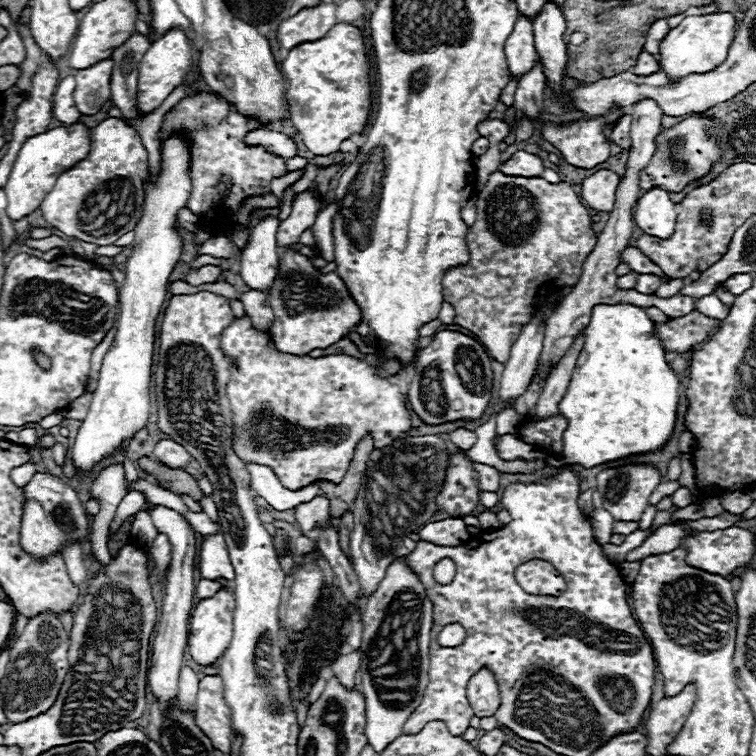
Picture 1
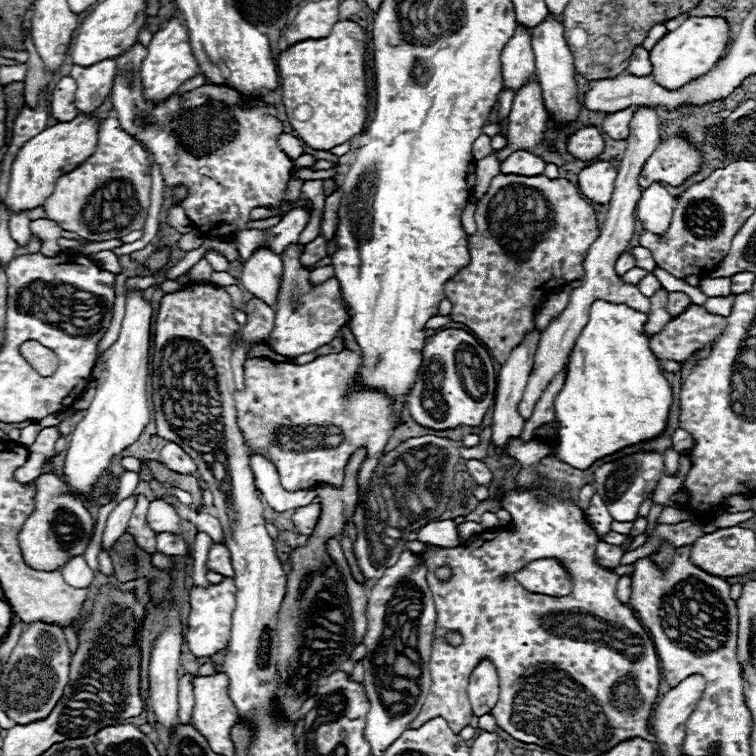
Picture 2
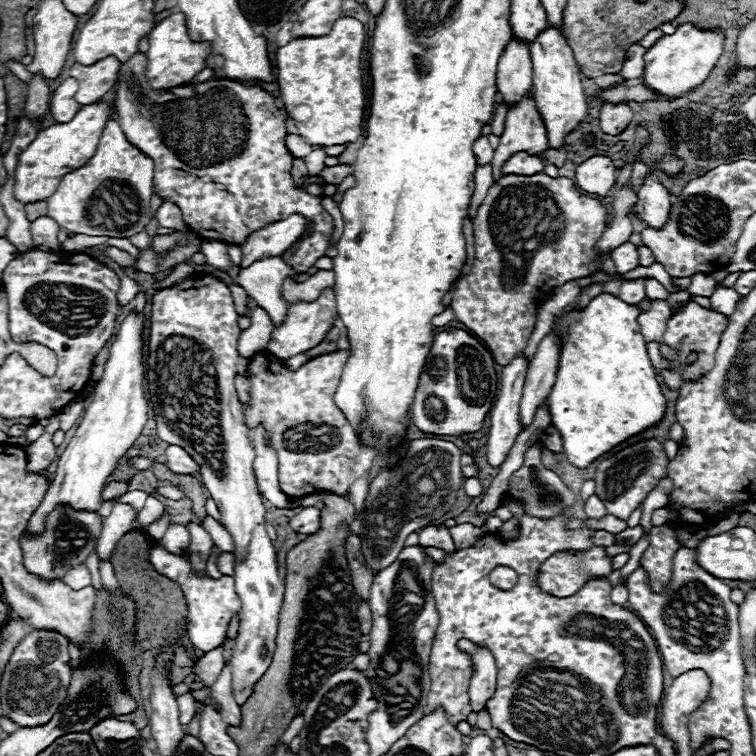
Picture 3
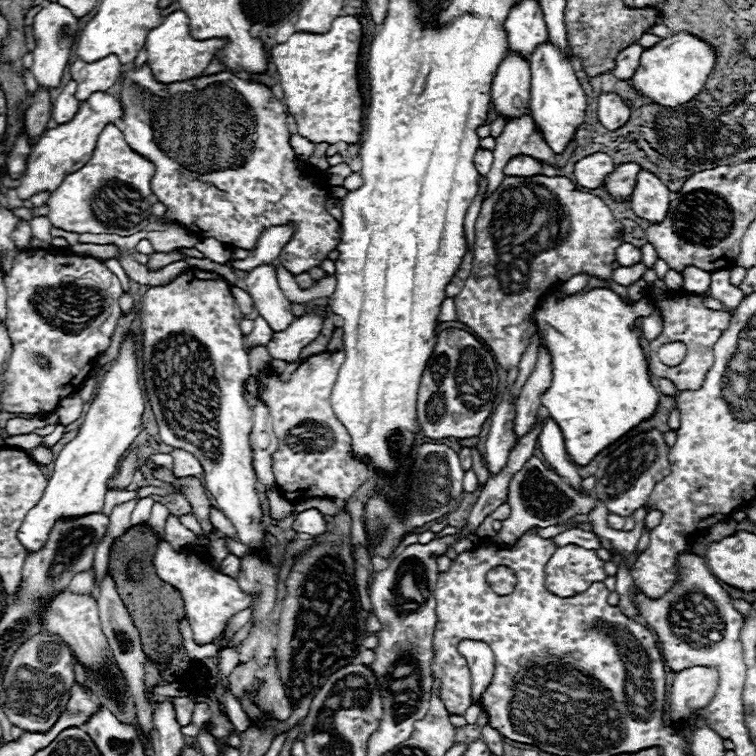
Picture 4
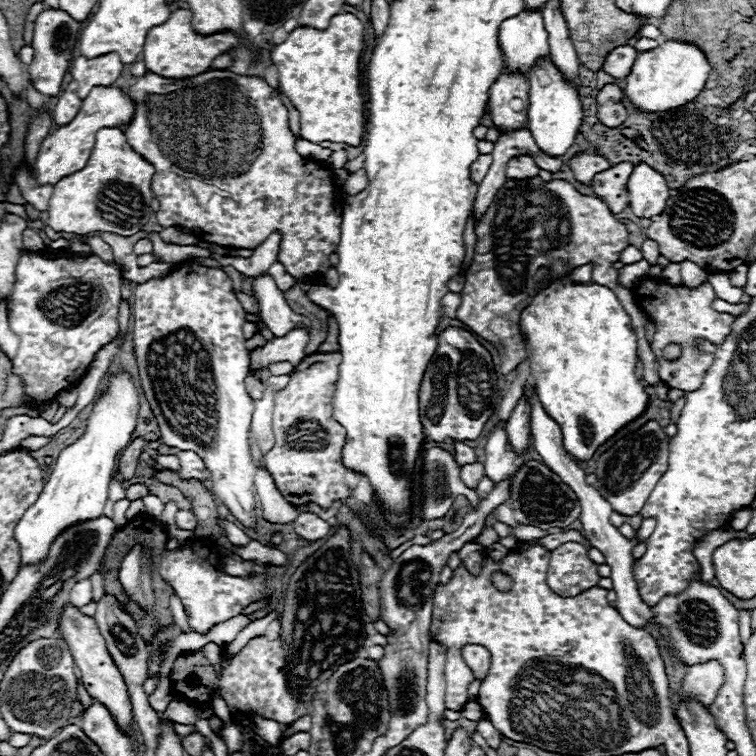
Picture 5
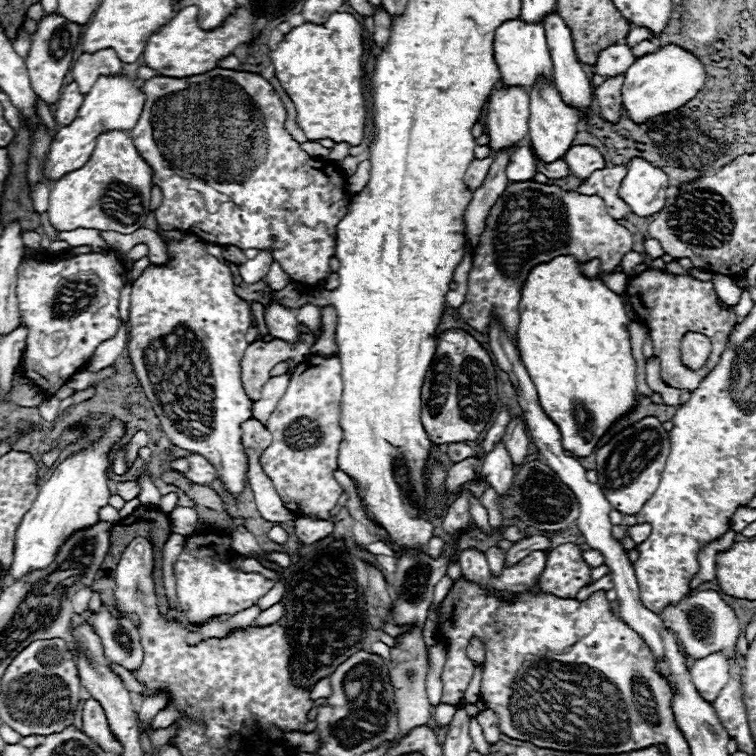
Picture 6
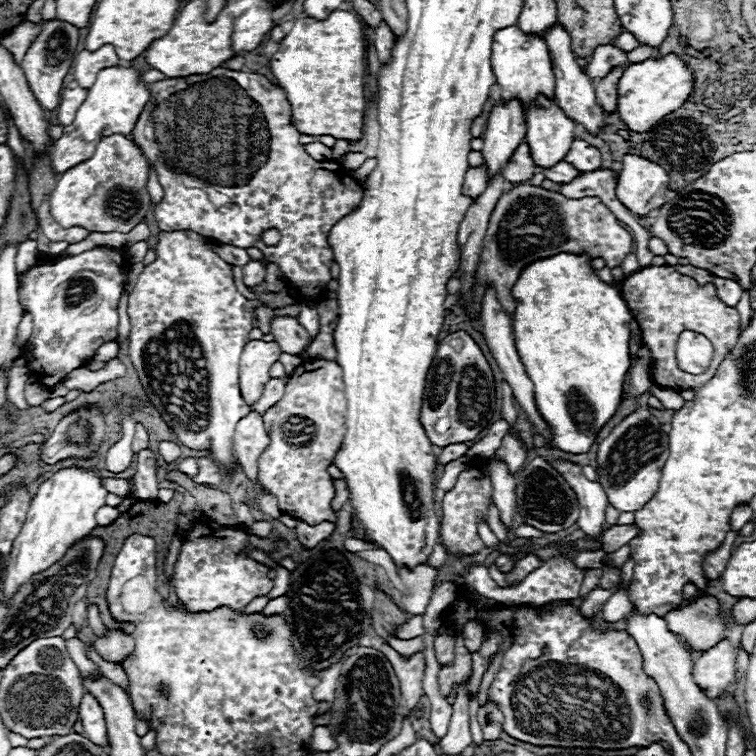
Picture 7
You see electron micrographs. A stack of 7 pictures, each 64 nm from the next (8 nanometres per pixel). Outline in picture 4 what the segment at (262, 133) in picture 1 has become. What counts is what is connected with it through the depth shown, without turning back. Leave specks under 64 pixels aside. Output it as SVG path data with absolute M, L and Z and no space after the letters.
M298 134L290 136L290 146L292 146L292 150L296 152L298 158L308 158L314 152L314 148L316 148L314 144L310 144L306 138L302 138Z

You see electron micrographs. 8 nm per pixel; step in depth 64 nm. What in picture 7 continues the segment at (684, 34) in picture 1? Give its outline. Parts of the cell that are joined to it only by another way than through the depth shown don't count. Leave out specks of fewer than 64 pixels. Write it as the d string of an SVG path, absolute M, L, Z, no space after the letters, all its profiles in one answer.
M666 54L630 64L618 82L618 114L634 132L648 132L660 118L678 110L694 90L694 72L676 56Z

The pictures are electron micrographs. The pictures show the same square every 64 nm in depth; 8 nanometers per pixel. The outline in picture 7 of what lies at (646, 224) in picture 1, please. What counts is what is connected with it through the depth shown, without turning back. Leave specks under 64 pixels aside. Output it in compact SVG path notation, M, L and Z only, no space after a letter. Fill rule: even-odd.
M634 154L624 156L622 170L618 174L616 196L622 204L626 204L630 212L634 212L636 216L646 216L652 208L662 206L666 188L668 174L662 166ZM658 190L660 198L654 198Z

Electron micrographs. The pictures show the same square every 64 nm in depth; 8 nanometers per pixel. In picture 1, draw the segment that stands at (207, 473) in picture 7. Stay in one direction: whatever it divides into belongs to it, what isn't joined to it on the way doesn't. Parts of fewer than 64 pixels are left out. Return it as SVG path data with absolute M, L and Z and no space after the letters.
M170 438L156 442L154 456L158 456L162 464L170 464L170 468L184 468L184 464L190 460L190 454L186 452L186 448Z

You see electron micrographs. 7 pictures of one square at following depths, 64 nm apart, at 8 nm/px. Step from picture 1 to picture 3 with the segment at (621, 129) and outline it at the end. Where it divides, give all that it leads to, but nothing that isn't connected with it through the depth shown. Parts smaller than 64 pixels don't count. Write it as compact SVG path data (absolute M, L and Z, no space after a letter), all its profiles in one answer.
M602 104L600 126L606 134L612 134L612 136L622 134L630 124L630 120L632 120L632 110L628 104L618 104L618 106Z

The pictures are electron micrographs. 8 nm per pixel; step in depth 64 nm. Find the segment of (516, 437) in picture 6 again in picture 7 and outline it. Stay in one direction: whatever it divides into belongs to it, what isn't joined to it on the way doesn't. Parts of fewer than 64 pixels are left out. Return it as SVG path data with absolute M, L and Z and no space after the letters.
M510 432L504 436L502 446L498 448L496 456L502 458L502 460L508 464L508 468L510 468L512 474L518 472L518 470L526 464L526 448L522 446L522 440L516 438L516 436L510 434Z

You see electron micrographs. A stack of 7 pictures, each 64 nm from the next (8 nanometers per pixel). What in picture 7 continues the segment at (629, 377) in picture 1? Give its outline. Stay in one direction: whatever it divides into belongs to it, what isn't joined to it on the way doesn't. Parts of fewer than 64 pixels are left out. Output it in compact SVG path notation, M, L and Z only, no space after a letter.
M566 252L526 266L512 292L516 300L516 312L512 318L516 350L534 384L538 412L554 432L554 448L570 454L584 454L594 444L602 426L622 404L624 378L632 366L630 322L634 318L630 308L616 288L604 284L594 274L588 256Z

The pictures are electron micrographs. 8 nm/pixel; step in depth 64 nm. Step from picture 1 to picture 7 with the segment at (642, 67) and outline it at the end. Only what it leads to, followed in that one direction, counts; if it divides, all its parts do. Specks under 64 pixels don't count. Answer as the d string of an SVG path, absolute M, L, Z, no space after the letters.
M606 44L606 46L598 46L594 56L588 60L588 66L586 66L586 74L590 78L602 78L606 76L614 66L630 66L628 62L628 54L620 48L616 48L614 44Z

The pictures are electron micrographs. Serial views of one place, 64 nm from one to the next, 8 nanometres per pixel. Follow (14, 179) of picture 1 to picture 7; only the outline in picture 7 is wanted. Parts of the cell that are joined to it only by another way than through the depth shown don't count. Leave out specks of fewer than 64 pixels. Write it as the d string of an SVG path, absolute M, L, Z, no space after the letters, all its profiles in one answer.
M106 68L98 74L94 86L88 90L84 104L78 108L76 120L70 126L64 126L64 134L50 148L50 162L56 174L62 174L82 160L88 160L94 154L94 148L102 136L110 136L110 132L126 132L134 130L134 124L150 98L148 86L142 82L142 76L134 68Z

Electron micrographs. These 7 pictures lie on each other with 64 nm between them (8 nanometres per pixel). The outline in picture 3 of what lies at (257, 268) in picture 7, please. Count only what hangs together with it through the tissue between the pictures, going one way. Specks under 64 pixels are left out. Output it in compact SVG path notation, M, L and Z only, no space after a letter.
M290 214L286 220L268 224L266 228L260 228L252 232L244 244L240 244L242 250L242 262L240 266L246 268L254 260L260 260L262 256L280 256L292 242L298 240L298 236L304 232L306 218L300 214Z

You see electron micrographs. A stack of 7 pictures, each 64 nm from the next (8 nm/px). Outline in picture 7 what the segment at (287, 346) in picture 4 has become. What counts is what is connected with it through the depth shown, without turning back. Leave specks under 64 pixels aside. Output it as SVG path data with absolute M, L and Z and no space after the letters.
M250 340L240 356L240 390L242 398L252 406L260 400L264 392L264 384L270 380L268 372L274 362L278 362L282 350L278 342Z

